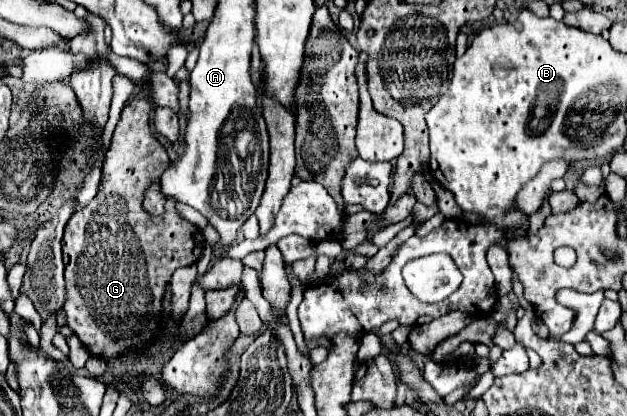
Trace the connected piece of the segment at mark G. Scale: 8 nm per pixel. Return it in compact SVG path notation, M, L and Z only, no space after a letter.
M141 87L141 99L133 99L121 113L115 127L111 147L105 153L103 175L99 193L91 203L79 209L65 227L63 237L63 261L65 261L65 283L67 283L67 303L63 307L67 315L67 325L81 339L91 357L113 361L125 353L141 349L145 343L153 343L159 335L163 321L163 295L175 269L197 263L201 257L205 239L203 233L183 221L175 211L175 201L167 199L165 213L161 217L151 217L143 211L143 193L159 175L169 167L169 157L163 145L153 137L149 127L151 101L147 87Z

